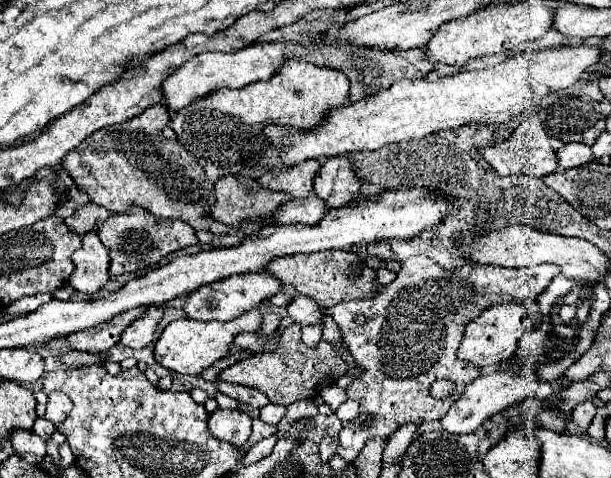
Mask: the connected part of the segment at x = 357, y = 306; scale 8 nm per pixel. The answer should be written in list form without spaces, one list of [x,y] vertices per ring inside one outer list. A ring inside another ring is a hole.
[[[415,256],[401,264],[397,278],[381,286],[377,296],[333,306],[331,316],[345,344],[355,362],[365,368],[365,374],[353,380],[345,392],[351,400],[359,402],[359,414],[365,414],[367,422],[341,430],[341,458],[353,462],[367,440],[391,438],[407,422],[441,420],[463,388],[481,374],[477,366],[459,360],[455,354],[465,326],[489,306],[511,300],[537,300],[557,274],[557,268],[549,264],[511,270],[477,264],[449,272],[427,256]],[[357,316],[365,318],[363,324],[357,324]],[[441,378],[455,382],[453,394],[443,400],[431,396],[431,384]]]

